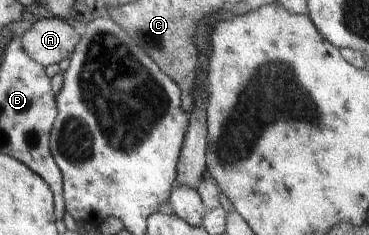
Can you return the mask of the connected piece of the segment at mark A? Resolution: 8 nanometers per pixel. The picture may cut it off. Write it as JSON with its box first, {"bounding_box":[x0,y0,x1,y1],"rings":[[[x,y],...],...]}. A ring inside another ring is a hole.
{"bounding_box":[22,16,83,67],"rings":[[[54,16],[38,20],[22,39],[28,53],[48,67],[72,59],[83,35],[68,20]]]}

